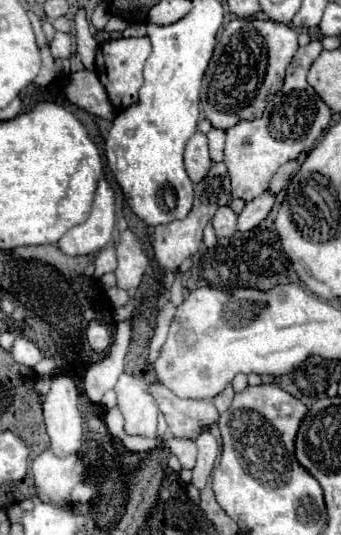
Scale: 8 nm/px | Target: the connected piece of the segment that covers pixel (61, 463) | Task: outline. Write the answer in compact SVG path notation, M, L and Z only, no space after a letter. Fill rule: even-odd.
M47 448L33 462L31 470L35 476L37 498L41 502L53 502L69 506L69 496L75 484L83 480L83 464L79 456L53 456L53 450Z

